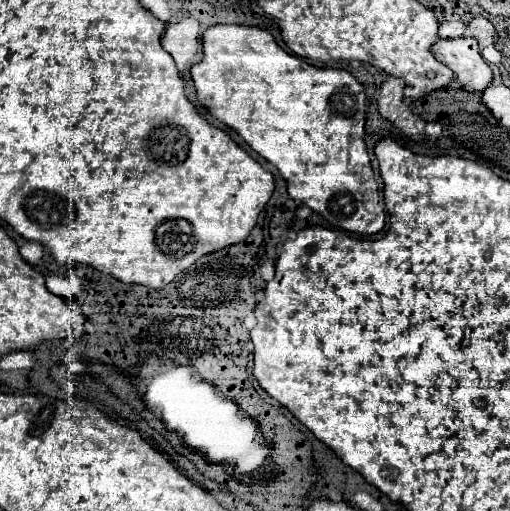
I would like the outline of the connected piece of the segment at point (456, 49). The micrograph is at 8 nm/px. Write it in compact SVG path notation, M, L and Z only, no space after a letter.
M471 36L439 38L431 50L439 62L453 70L455 82L469 92L483 92L493 80L493 72L481 58L477 40Z

